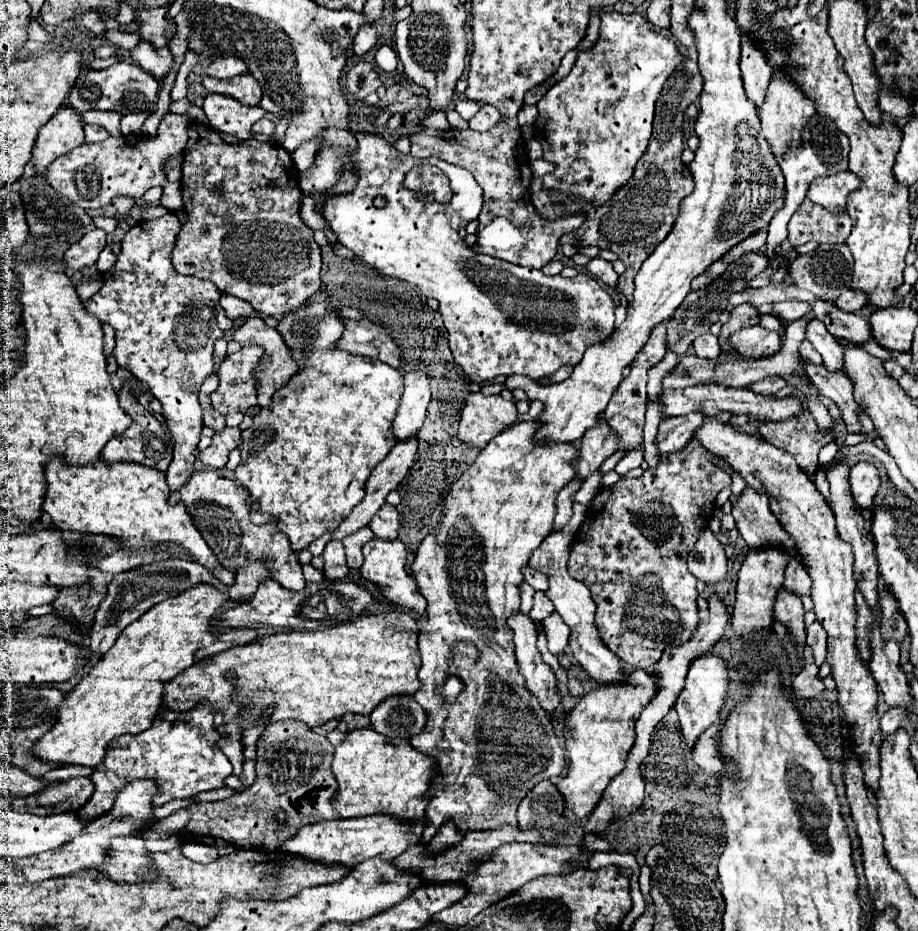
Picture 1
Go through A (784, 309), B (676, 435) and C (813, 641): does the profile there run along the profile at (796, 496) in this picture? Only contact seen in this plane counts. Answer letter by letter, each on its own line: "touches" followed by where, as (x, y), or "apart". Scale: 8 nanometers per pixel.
A: apart
B: touches (699, 427)
C: touches (827, 637)

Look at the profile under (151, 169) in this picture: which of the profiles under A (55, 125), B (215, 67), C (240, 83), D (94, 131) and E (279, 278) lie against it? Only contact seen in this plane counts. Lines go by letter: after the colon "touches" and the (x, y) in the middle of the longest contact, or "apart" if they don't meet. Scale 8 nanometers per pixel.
A: touches (63, 155)
B: apart
C: apart
D: touches (98, 141)
E: touches (188, 138)

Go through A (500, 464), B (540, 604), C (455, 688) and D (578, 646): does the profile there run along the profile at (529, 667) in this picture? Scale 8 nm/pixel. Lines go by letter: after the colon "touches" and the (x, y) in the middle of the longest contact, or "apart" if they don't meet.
A: touches (514, 650)
B: touches (532, 618)
C: apart
D: apart

